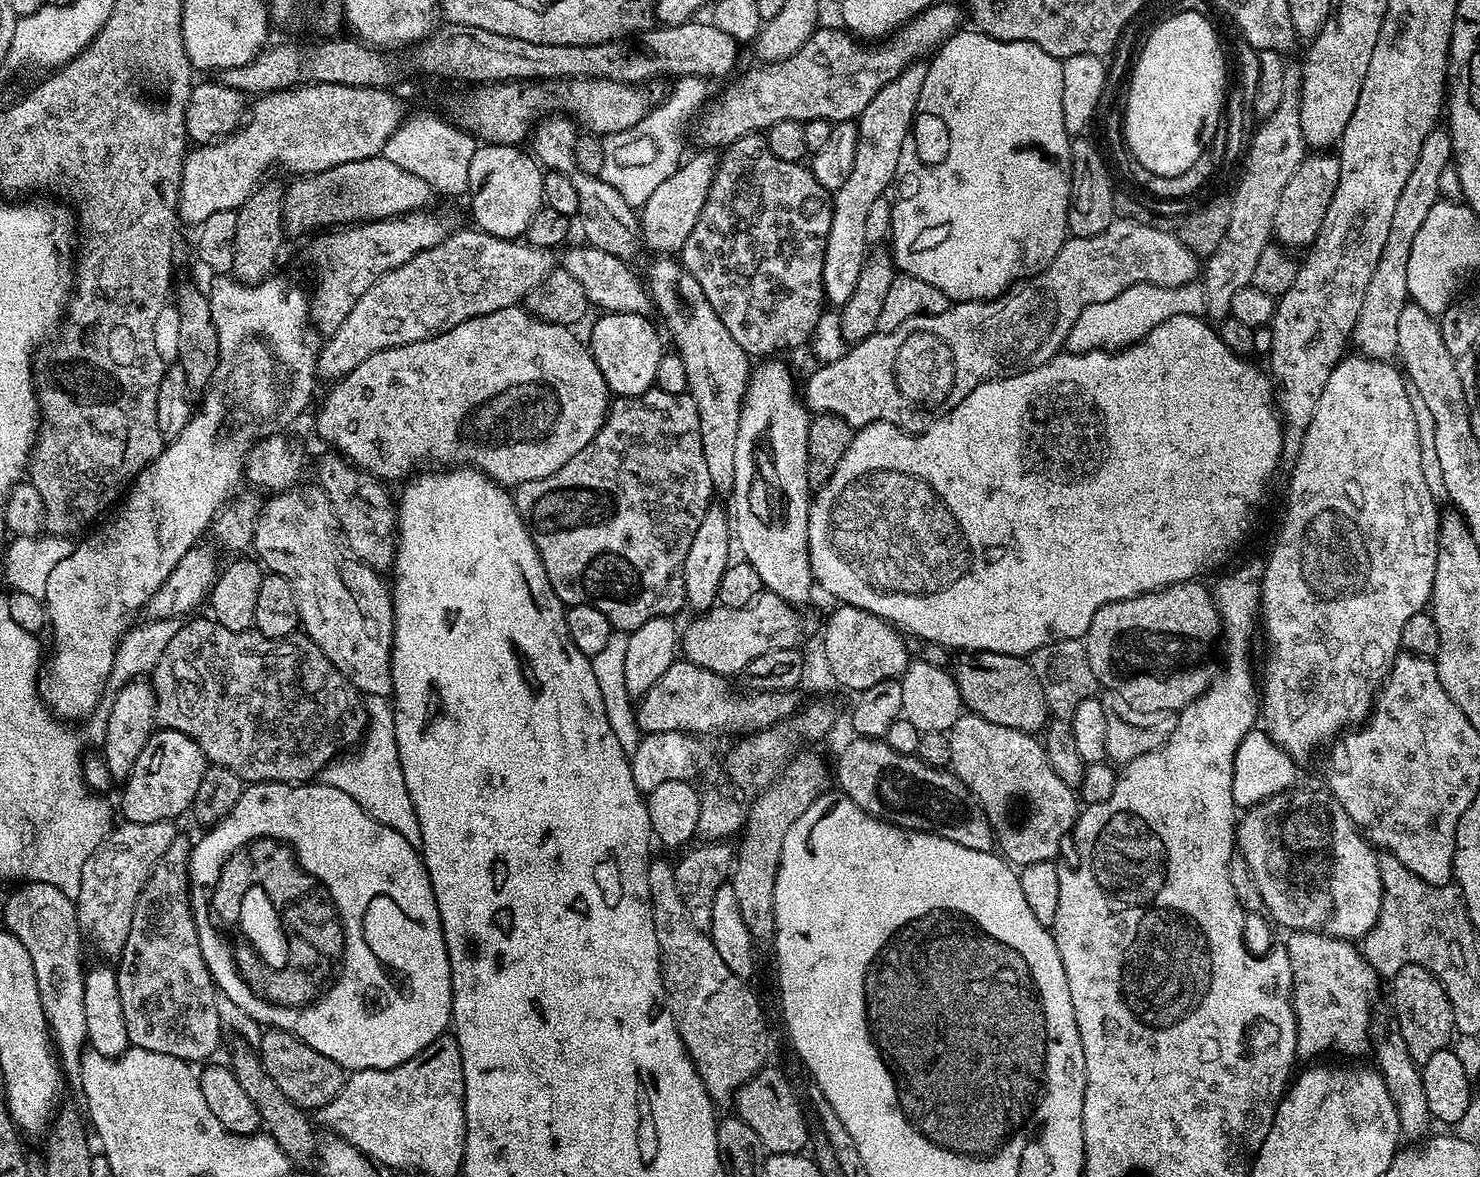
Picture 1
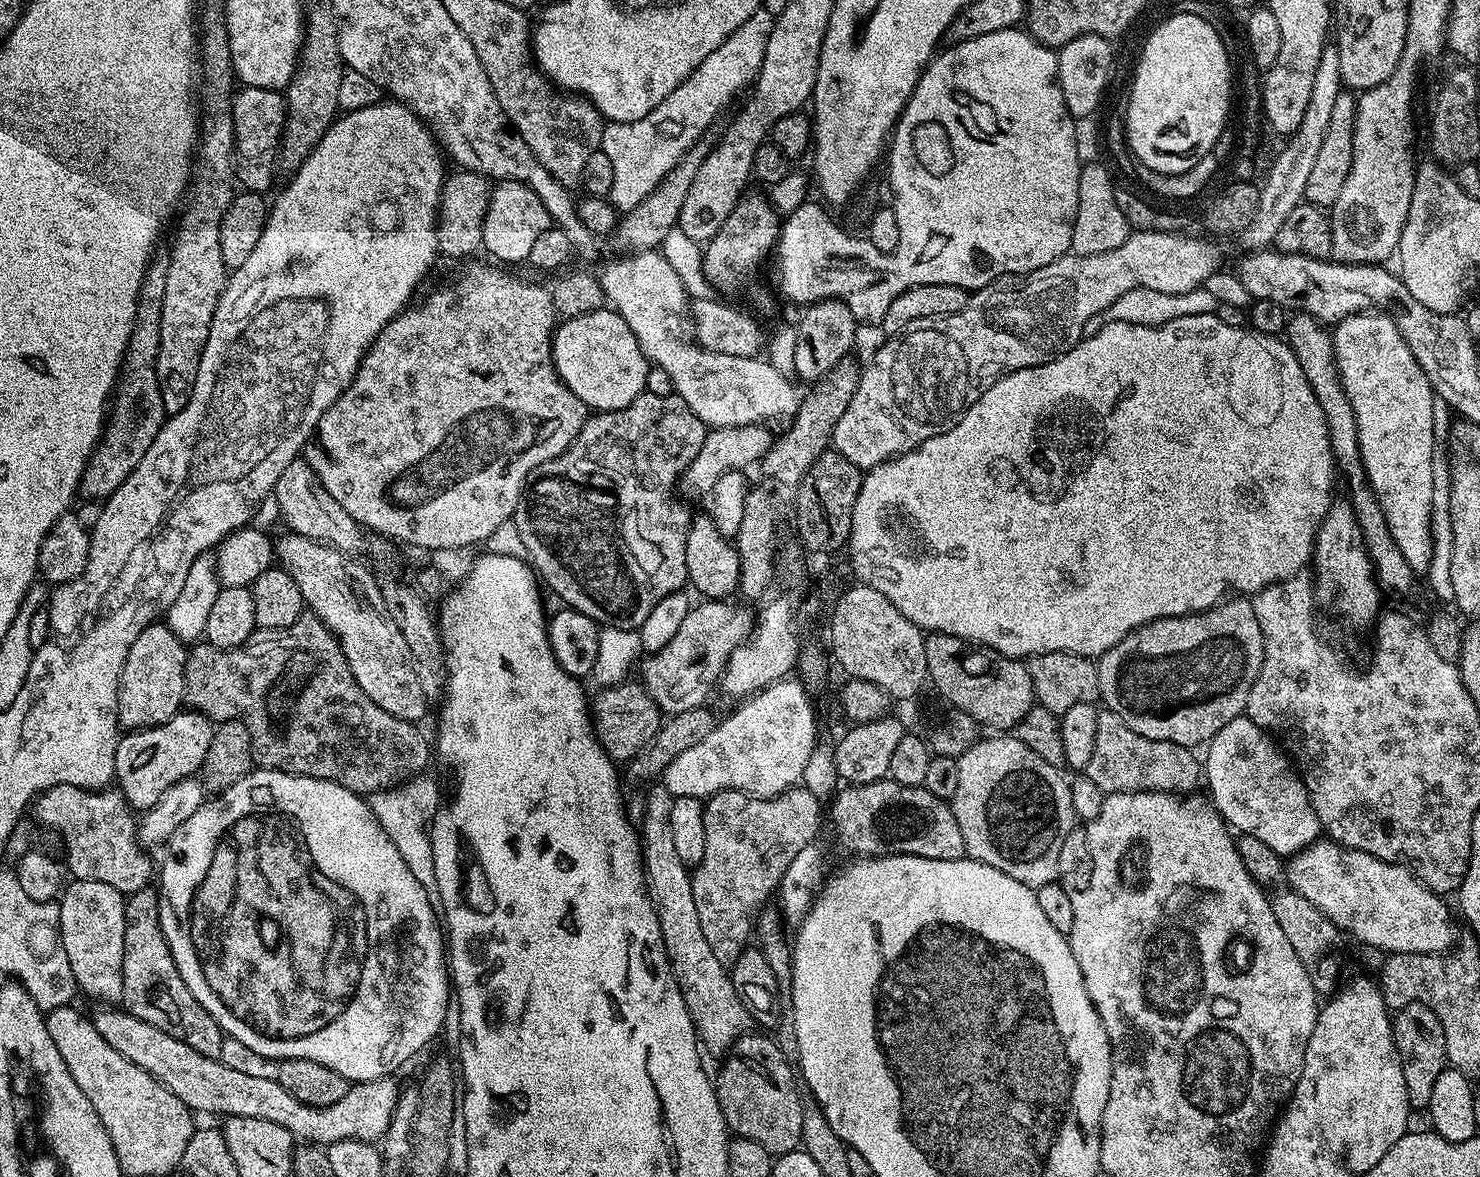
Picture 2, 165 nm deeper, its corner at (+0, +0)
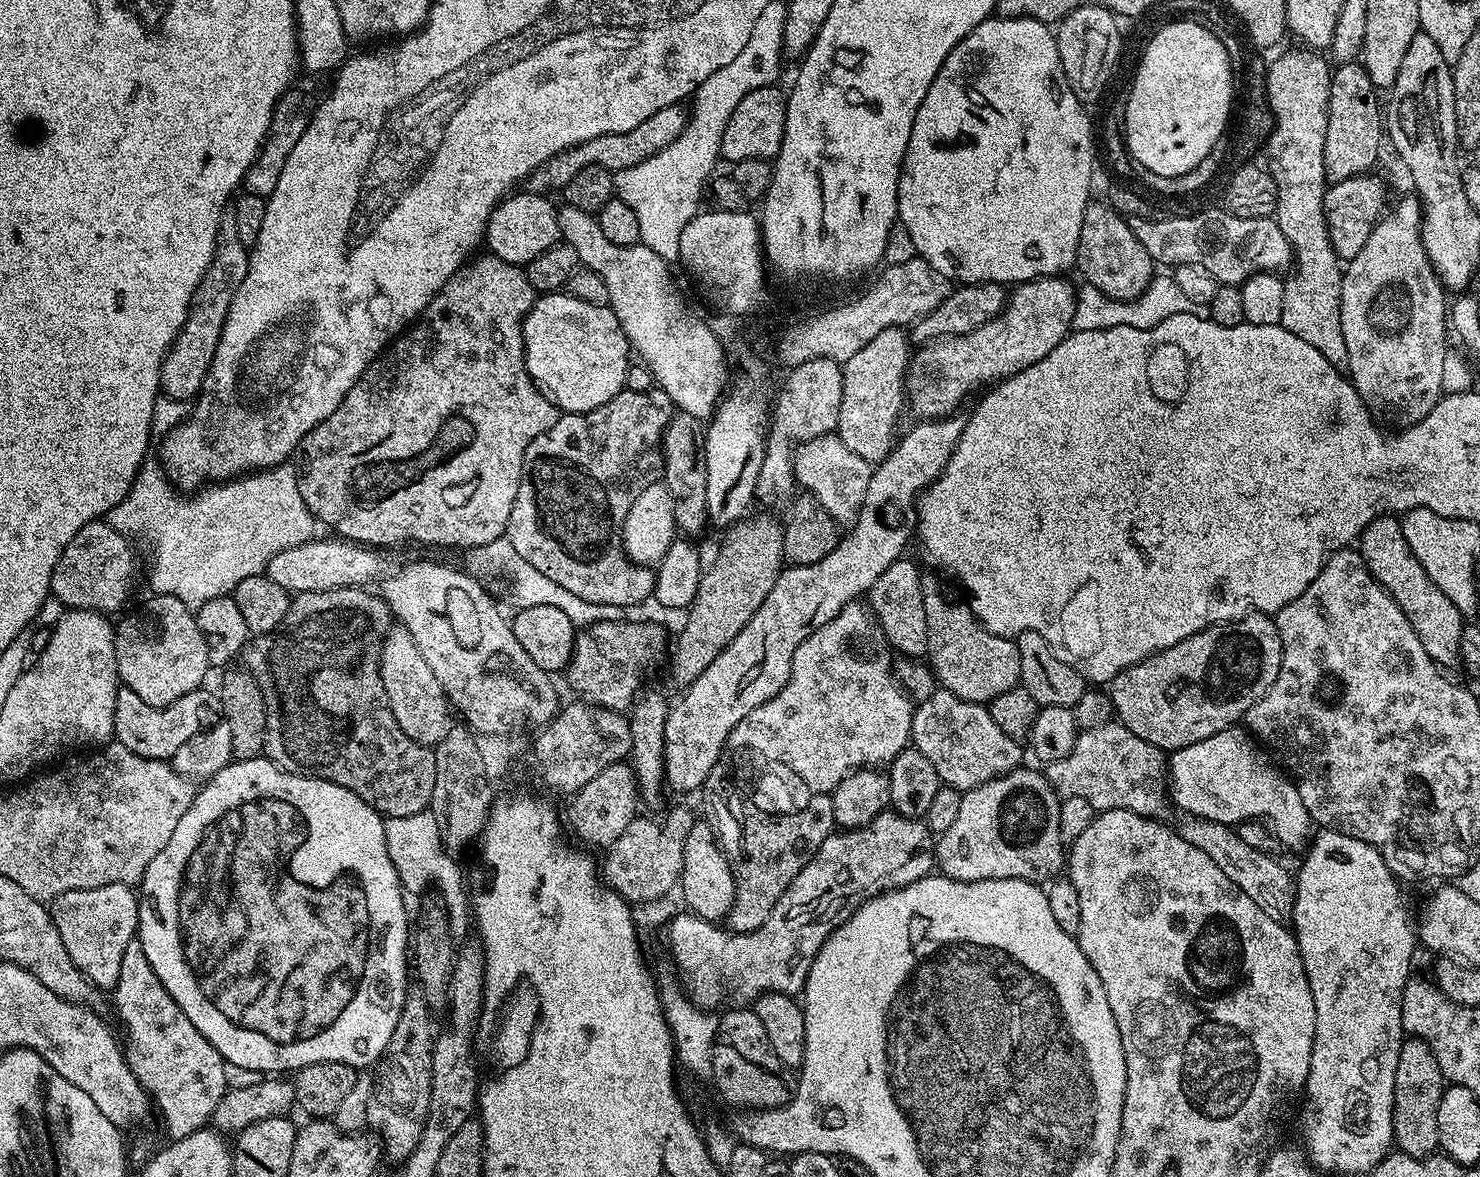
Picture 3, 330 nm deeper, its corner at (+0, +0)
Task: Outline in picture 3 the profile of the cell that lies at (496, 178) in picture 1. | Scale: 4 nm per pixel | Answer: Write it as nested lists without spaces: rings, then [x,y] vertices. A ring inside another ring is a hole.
[[[520,190],[509,194],[497,204],[490,214],[488,228],[484,231],[487,251],[502,258],[502,262],[527,266],[542,250],[550,250],[561,239],[558,226],[557,205],[552,205],[547,195]]]

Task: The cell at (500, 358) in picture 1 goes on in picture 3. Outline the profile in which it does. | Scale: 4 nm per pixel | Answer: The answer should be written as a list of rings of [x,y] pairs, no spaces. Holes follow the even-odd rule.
[[[491,254],[483,255],[469,259],[451,276],[415,323],[401,332],[356,379],[354,386],[342,398],[338,410],[334,410],[326,422],[314,426],[314,430],[302,438],[294,456],[296,481],[302,502],[306,502],[319,523],[321,520],[326,527],[333,528],[337,537],[375,546],[380,550],[384,550],[387,544],[404,544],[407,540],[413,540],[416,544],[437,544],[440,548],[475,550],[501,539],[507,533],[510,510],[514,506],[514,498],[518,498],[526,446],[530,446],[538,434],[550,430],[550,426],[554,426],[562,413],[534,383],[524,361],[524,317],[536,303],[538,293],[534,286],[530,286],[528,273],[521,265],[502,262],[502,258]]]

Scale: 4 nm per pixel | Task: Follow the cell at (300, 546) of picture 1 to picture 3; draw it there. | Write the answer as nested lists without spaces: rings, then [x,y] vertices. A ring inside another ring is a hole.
[[[399,622],[393,623],[384,638],[384,647],[380,654],[380,673],[390,710],[394,710],[398,726],[406,730],[406,738],[414,738],[414,742],[429,746],[442,742],[454,727],[448,697],[434,678],[430,666],[426,666],[426,658],[418,654],[418,646],[414,646],[410,630],[406,630]]]

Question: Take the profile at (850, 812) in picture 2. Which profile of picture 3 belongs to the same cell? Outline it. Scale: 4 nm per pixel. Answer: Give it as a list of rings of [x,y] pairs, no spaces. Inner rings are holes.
[[[885,810],[876,815],[865,828],[833,830],[818,846],[818,854],[798,870],[798,878],[786,886],[778,906],[770,910],[770,918],[753,932],[733,934],[719,923],[704,920],[691,911],[684,910],[666,925],[668,948],[676,963],[679,979],[692,1000],[701,1005],[716,1004],[725,1000],[728,1006],[748,1006],[764,992],[781,992],[793,998],[799,997],[804,990],[810,966],[828,941],[834,929],[840,927],[862,901],[893,888],[901,888],[910,882],[918,882],[923,876],[933,875],[936,868],[936,840],[923,819],[903,816],[894,810]]]

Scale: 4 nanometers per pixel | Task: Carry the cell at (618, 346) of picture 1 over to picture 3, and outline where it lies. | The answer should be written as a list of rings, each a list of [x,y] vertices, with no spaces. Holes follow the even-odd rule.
[[[567,291],[549,292],[541,295],[533,304],[528,315],[524,317],[524,361],[528,367],[528,373],[532,375],[532,380],[550,397],[553,404],[560,409],[561,413],[566,412],[589,412],[614,398],[622,391],[625,391],[626,370],[630,363],[630,345],[618,318],[608,306],[594,306],[590,302],[582,302],[582,298],[569,296]]]

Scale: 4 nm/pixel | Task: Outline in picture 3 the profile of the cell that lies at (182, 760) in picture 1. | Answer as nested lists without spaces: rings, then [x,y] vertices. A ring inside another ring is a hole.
[[[120,686],[116,689],[116,705],[114,706],[114,740],[126,746],[134,754],[151,760],[171,761],[175,751],[184,742],[205,728],[219,724],[222,720],[220,697],[215,691],[207,692],[207,687],[195,688],[190,694],[182,694],[165,708],[150,706],[150,702],[142,702],[134,690]]]

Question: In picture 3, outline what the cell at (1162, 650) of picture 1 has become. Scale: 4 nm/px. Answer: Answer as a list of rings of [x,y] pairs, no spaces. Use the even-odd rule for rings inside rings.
[[[1248,612],[1236,620],[1190,634],[1190,638],[1182,638],[1182,642],[1122,670],[1110,685],[1112,710],[1115,719],[1138,734],[1138,738],[1171,754],[1179,748],[1194,746],[1194,742],[1202,742],[1222,730],[1239,725],[1250,706],[1254,706],[1254,702],[1258,702],[1258,698],[1270,690],[1281,666],[1282,638],[1276,629],[1275,619],[1262,612]]]

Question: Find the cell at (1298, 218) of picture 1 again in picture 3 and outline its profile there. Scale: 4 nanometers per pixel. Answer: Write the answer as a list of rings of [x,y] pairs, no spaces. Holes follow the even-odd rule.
[[[1363,63],[1335,65],[1330,82],[1326,150],[1324,165],[1329,181],[1335,182],[1371,173],[1380,156],[1382,140],[1382,104],[1376,101],[1378,90],[1370,82]]]

